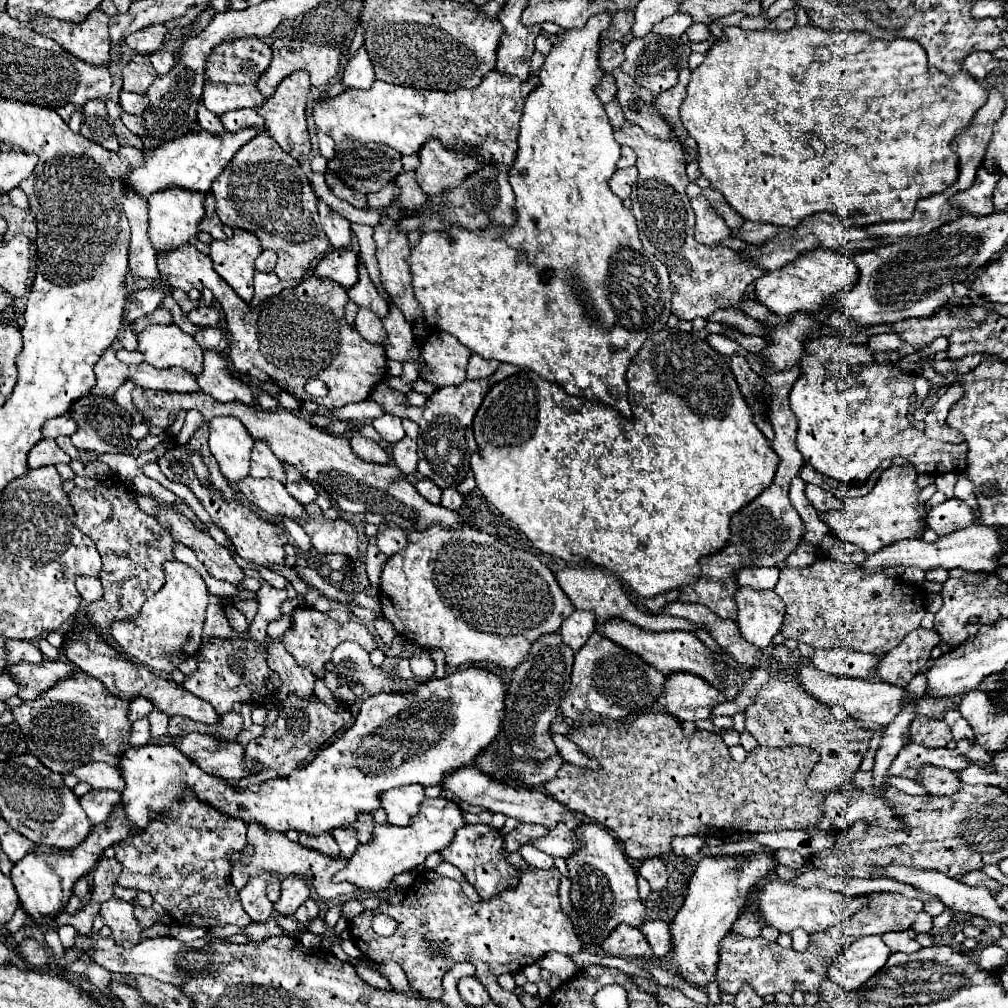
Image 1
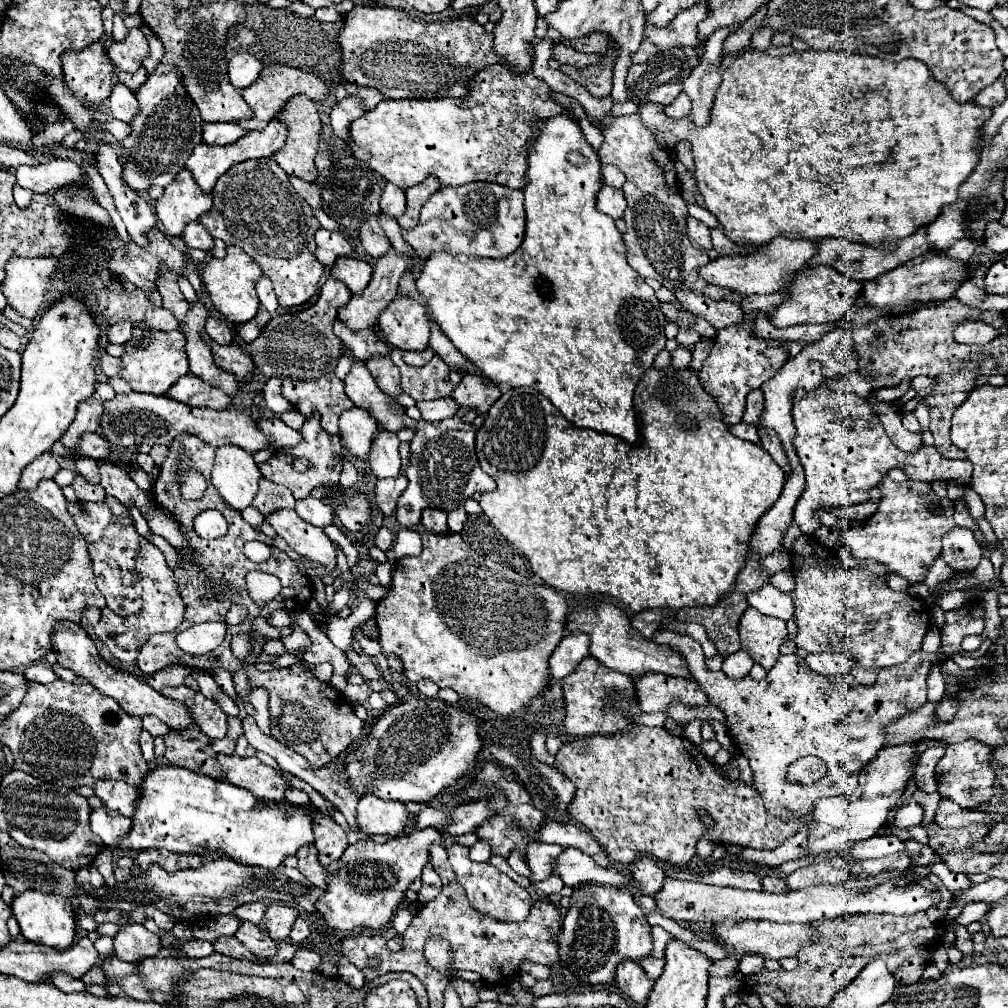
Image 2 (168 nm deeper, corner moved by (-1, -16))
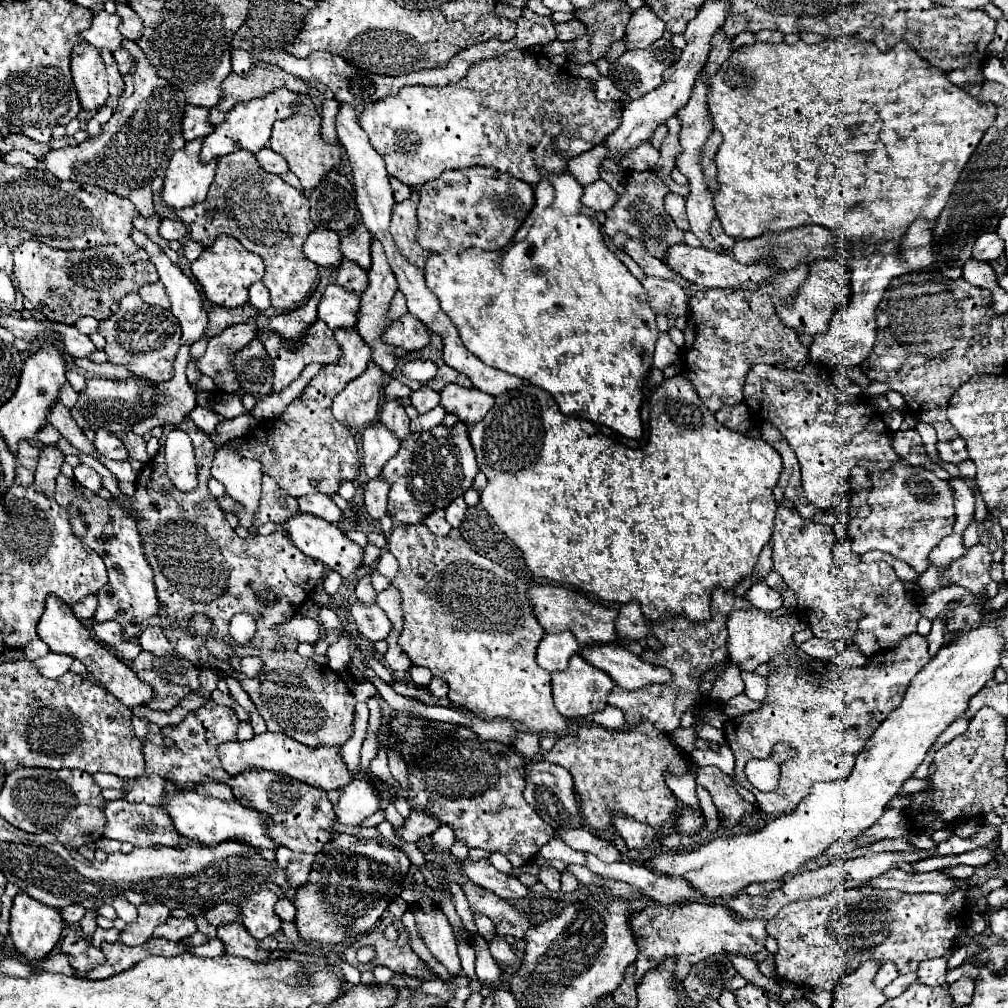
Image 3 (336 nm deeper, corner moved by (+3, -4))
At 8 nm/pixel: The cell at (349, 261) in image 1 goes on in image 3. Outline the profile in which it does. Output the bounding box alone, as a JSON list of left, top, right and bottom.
[340,222,374,268]

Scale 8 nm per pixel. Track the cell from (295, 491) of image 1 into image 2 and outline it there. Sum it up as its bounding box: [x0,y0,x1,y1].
[294,496,334,528]

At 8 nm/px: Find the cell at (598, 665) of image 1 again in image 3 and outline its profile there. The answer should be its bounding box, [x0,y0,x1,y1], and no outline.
[552,654,614,718]

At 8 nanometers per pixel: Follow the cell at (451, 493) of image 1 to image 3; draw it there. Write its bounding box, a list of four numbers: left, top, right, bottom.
[446,498,466,528]

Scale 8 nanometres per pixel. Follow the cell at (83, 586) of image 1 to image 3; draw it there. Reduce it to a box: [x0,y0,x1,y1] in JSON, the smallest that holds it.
[72,594,98,620]

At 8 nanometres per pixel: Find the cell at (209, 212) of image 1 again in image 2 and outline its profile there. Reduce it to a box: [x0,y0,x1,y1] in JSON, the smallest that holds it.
[182,220,214,252]

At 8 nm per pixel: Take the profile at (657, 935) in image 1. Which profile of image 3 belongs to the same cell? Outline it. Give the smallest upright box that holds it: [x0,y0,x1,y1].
[630,902,768,982]

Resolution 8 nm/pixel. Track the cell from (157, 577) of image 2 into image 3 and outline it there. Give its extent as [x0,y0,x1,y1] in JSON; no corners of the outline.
[54,474,158,639]

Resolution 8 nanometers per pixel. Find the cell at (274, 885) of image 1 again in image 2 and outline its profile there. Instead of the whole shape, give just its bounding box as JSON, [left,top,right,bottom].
[234,900,268,924]

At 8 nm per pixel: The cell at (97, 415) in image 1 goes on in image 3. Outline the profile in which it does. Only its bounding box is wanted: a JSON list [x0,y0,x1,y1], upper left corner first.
[74,464,102,492]

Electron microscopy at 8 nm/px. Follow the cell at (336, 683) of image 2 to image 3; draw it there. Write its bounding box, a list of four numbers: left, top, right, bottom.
[274,614,320,644]

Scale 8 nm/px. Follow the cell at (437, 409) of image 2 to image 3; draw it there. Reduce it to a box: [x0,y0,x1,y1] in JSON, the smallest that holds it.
[410,386,438,414]

